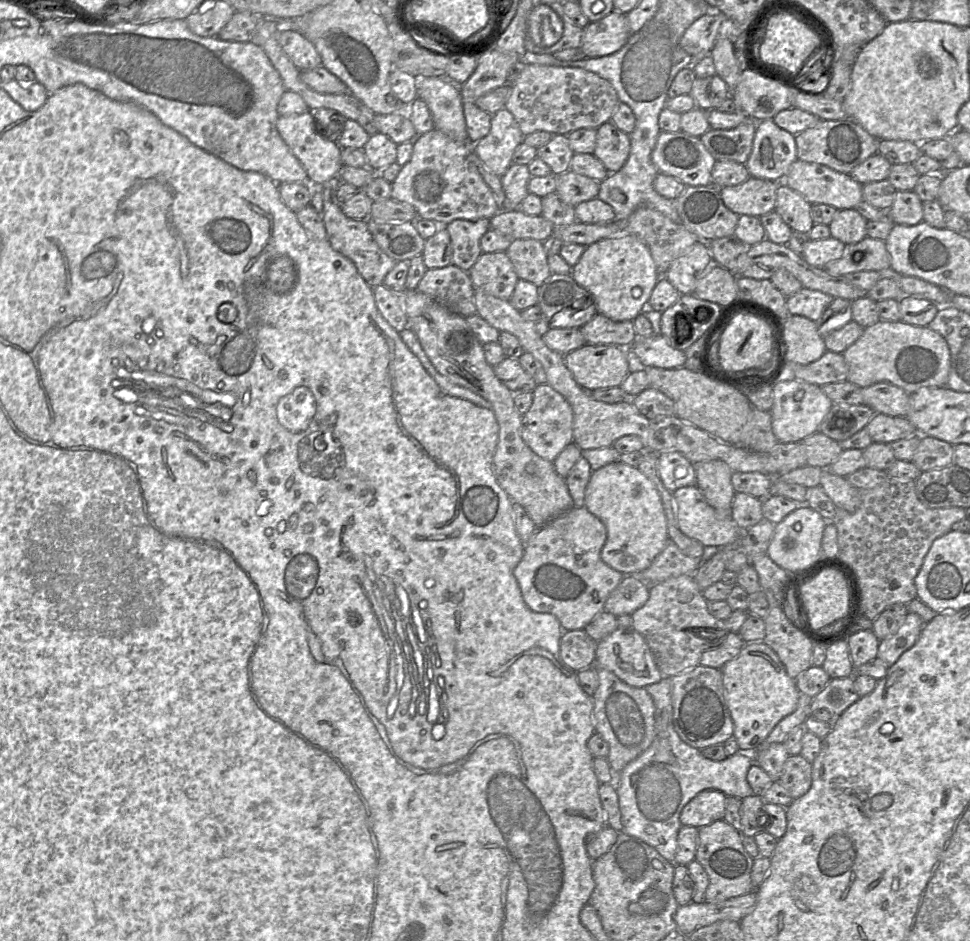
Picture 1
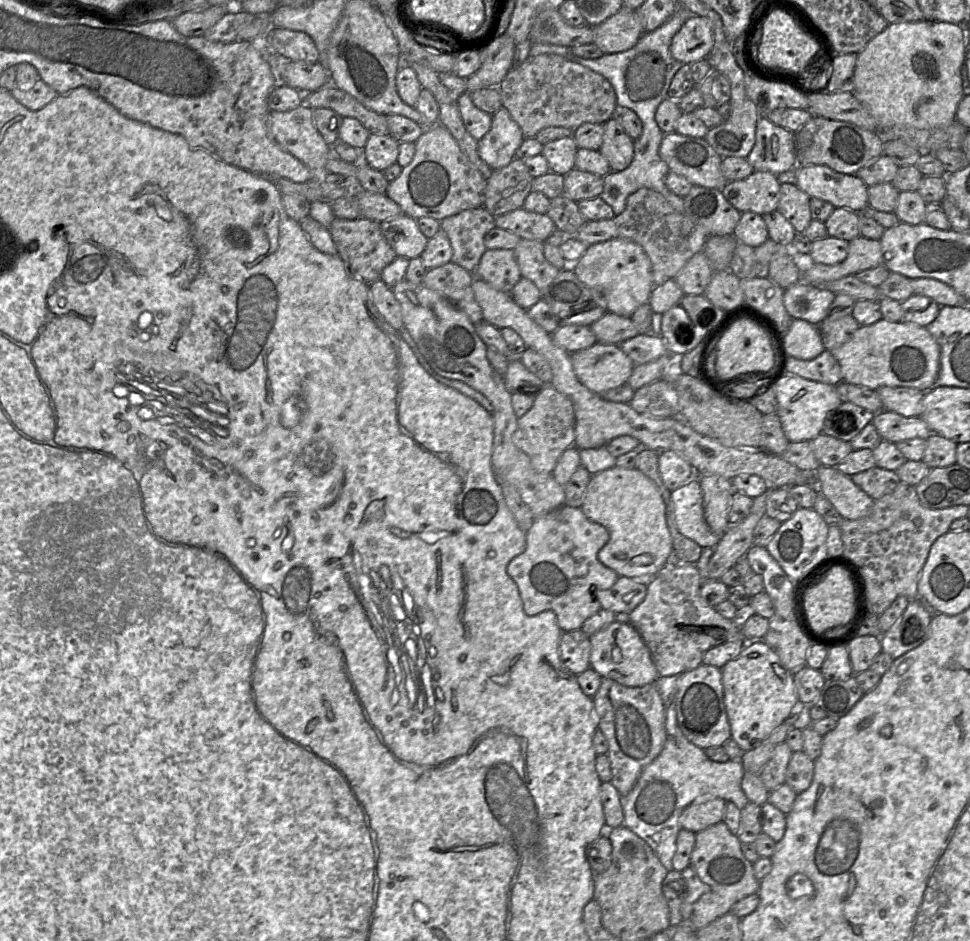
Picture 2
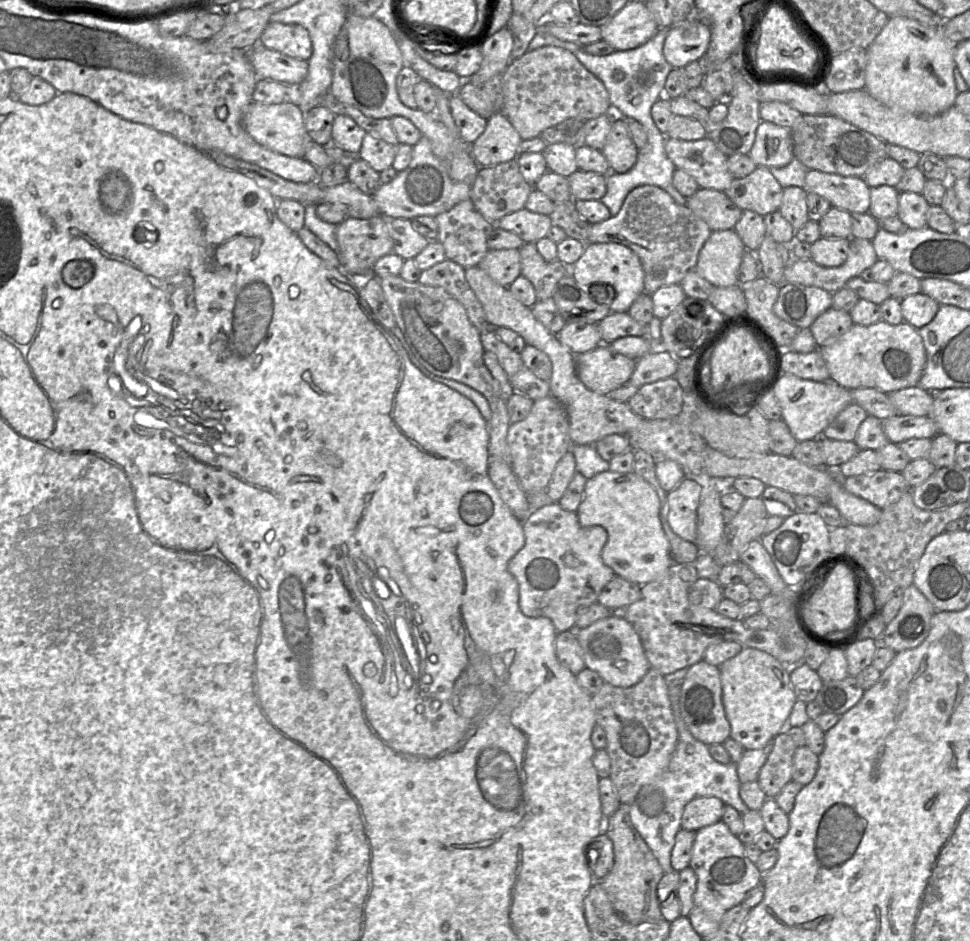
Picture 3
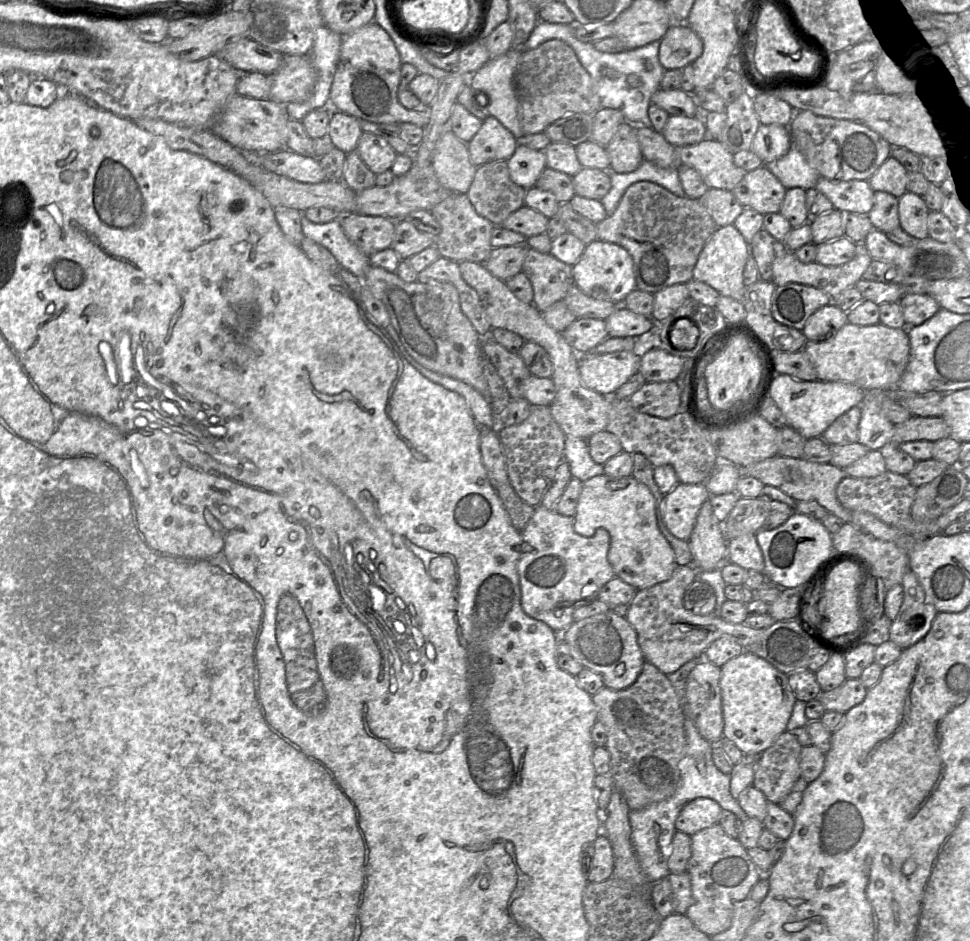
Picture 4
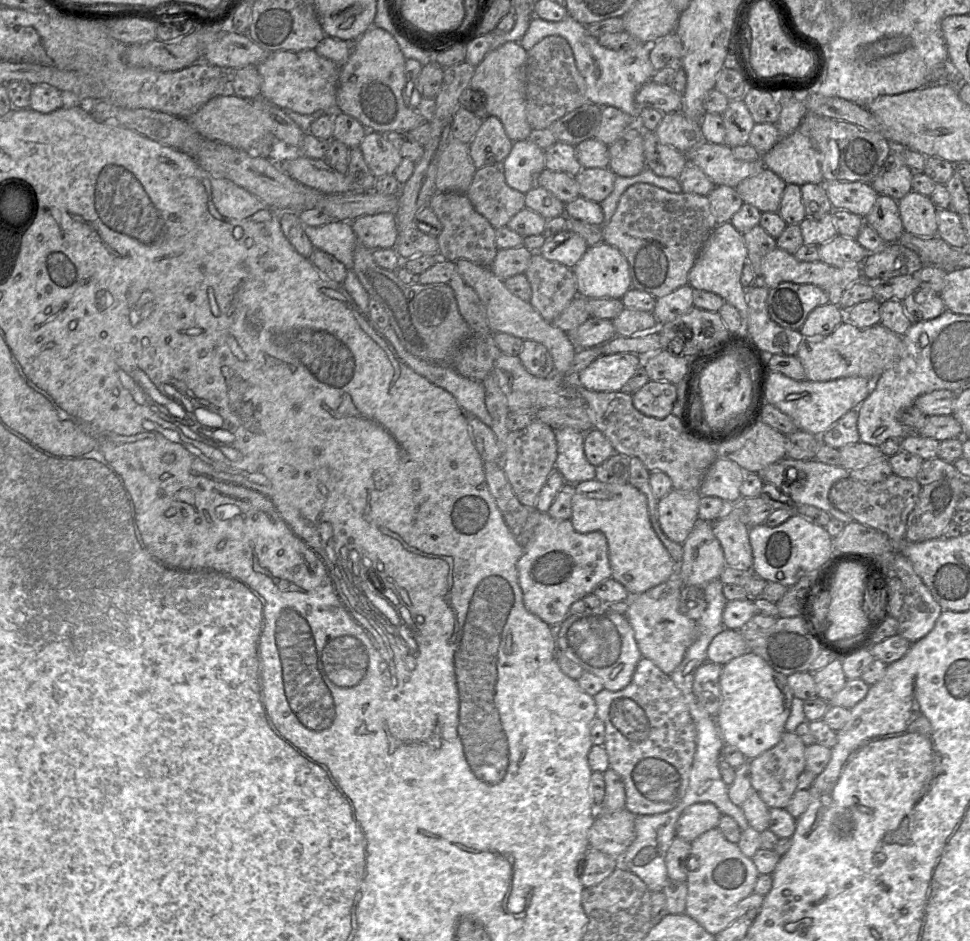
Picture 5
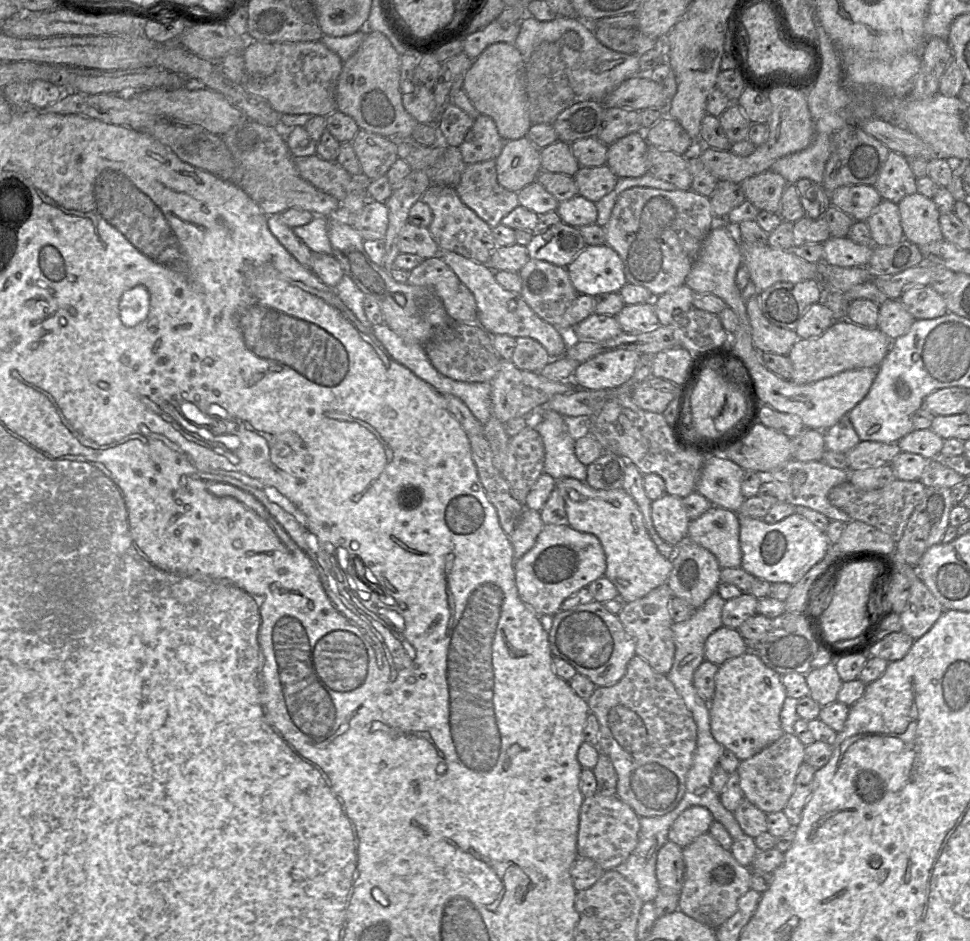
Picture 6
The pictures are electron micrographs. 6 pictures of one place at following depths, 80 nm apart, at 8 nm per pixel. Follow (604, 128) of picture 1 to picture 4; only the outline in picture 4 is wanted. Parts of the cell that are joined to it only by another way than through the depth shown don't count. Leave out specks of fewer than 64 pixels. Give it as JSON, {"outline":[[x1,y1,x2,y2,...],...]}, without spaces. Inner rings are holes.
{"outline":[[624,121,619,126,613,139,605,148,610,159,611,173,633,172,644,159,635,125,628,121]]}

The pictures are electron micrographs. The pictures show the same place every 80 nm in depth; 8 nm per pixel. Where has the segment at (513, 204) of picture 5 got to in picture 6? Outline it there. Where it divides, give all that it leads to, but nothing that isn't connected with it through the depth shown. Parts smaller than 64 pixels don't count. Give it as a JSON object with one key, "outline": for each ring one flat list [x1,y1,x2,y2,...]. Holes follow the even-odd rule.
{"outline":[[494,160,467,164,455,190,461,201,492,229,519,206,517,193,499,184]]}

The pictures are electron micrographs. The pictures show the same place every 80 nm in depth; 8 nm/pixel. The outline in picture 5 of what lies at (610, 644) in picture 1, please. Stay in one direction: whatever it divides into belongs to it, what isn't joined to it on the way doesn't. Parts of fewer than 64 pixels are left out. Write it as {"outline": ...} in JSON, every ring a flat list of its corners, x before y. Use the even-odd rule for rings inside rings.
{"outline":[[607,605,569,615,555,628,557,650,577,663,583,671,601,679,610,691,625,688,631,681,642,655,634,638,634,631,624,615,611,611]]}

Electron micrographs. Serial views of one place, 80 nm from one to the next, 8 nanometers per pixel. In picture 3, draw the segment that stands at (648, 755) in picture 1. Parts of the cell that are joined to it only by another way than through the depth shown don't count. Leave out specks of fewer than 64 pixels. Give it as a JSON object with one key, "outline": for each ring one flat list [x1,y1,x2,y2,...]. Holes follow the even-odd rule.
{"outline":[[682,668,664,676,678,730,677,745,668,768,655,782,644,785,630,806,625,806,628,808,633,826,658,860,664,873,674,871,671,866,671,851,675,844,675,836,681,829,683,810,691,800,697,797,716,797,725,805,735,808,742,815,749,811,740,797,742,783,738,778,736,764,724,765,714,760,709,752,709,746,694,738,683,720,680,696,687,672,688,668]]}

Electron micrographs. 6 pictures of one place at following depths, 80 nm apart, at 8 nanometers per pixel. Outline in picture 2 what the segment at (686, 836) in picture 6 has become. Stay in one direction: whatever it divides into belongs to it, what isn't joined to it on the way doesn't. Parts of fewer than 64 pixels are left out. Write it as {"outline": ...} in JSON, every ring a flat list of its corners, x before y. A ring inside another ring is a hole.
{"outline":[[696,798,682,812,679,822,682,828,698,833,711,825,723,822,726,802,722,798]]}

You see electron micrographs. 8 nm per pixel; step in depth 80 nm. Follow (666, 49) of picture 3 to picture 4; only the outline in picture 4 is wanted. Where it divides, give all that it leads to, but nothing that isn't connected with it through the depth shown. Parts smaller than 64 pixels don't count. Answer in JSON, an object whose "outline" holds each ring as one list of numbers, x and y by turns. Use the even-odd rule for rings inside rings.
{"outline":[[685,23,669,27,660,40,659,61,664,69,682,69,703,52,701,38]]}

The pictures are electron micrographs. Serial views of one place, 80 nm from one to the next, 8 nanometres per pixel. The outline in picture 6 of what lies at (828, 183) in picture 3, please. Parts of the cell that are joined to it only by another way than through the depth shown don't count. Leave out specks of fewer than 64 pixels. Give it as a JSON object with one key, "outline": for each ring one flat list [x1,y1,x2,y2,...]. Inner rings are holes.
{"outline":[[846,185,834,190,830,200,832,206,851,216,854,221,866,221,881,203,882,197,872,185]]}

